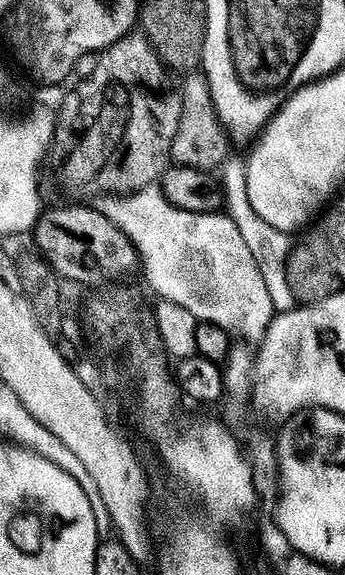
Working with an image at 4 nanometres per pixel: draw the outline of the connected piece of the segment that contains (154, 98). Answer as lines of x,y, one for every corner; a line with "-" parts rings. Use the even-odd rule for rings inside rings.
125,34
121,40
114,42
109,48
105,48
103,52
95,57
96,65
92,68
92,73
81,82
77,88
72,88
64,96
64,101
60,104
60,112
55,113
56,128
52,131
52,143
49,144
48,155
43,169
43,177
46,178
45,189
59,192
61,199
72,202
81,201
84,196
103,197
105,194
127,194
137,192
139,188
146,188
155,185
164,169
169,167
172,158
172,143
174,142
174,134
178,134
178,118
182,114
182,102
180,101
180,89
174,83
173,73
164,67
164,63
160,61
160,55
153,48
152,43
148,41
148,37
143,34

